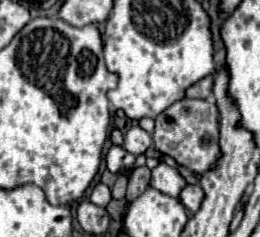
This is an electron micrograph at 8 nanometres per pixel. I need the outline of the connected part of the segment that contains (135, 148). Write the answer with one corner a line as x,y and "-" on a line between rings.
132,126
126,136
124,136
124,144
122,148
128,150
130,154
138,156
138,154
144,154
148,148
152,146
152,136
148,132
144,132
140,126

